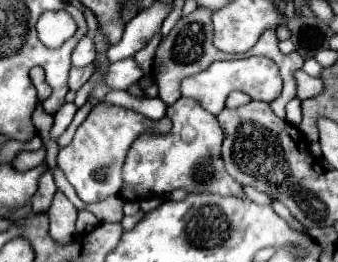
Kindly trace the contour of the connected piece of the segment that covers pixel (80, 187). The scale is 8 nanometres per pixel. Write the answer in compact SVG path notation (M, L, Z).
M97 103L89 117L83 121L83 125L77 129L73 141L59 151L57 165L65 173L67 181L75 187L79 199L83 203L97 203L101 199L107 199L111 195L117 195L123 187L123 161L127 157L129 147L137 137L145 133L157 133L165 135L172 128L171 121L164 117L159 122L145 118L141 113L125 107L113 107L107 103Z

